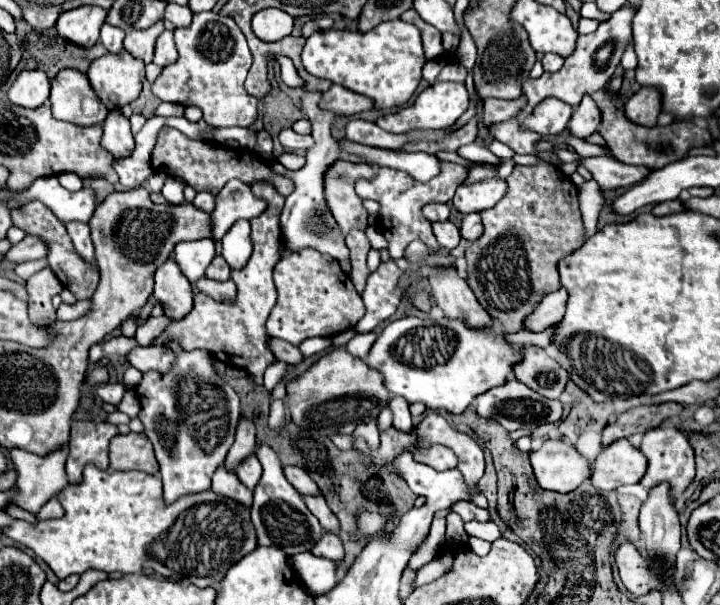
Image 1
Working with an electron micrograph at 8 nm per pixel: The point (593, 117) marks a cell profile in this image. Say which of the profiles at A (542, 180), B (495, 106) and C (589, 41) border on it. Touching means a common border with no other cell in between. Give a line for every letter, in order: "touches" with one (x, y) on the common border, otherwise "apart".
A: apart
B: apart
C: touches (583, 98)

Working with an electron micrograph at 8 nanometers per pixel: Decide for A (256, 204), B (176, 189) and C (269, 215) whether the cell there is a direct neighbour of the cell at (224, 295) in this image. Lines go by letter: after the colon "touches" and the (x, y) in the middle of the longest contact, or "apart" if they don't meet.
A: apart
B: apart
C: touches (220, 300)

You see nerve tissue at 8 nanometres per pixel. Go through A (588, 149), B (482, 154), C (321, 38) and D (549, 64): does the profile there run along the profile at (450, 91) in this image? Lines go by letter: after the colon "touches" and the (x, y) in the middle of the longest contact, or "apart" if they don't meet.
A: apart
B: apart
C: touches (398, 107)
D: apart

